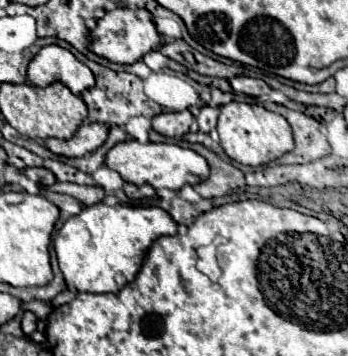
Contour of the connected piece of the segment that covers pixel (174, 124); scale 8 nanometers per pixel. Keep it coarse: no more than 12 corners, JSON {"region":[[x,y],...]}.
{"region":[[190,111],[162,113],[152,119],[152,129],[166,137],[190,131]]}

